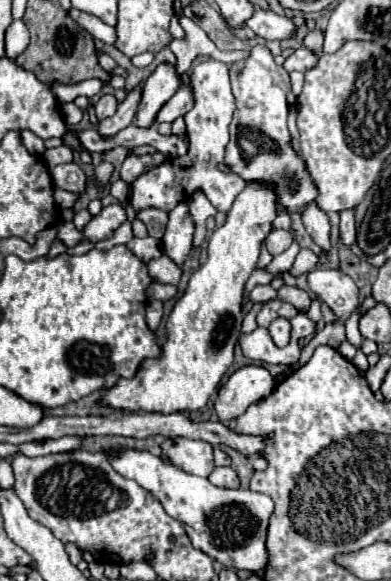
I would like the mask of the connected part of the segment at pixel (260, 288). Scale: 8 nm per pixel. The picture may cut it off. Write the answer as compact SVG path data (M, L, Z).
M258 285L250 291L250 301L270 301L276 297L276 291L270 285Z

